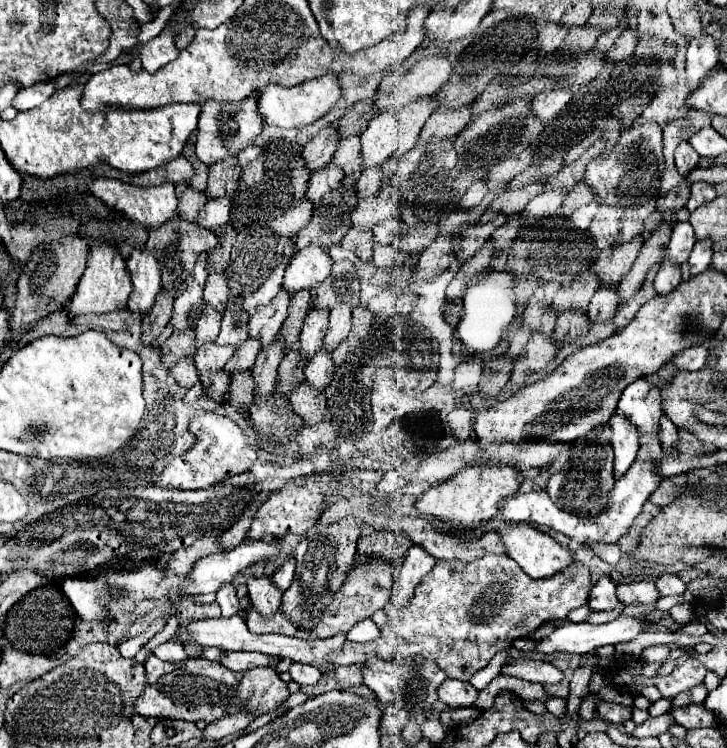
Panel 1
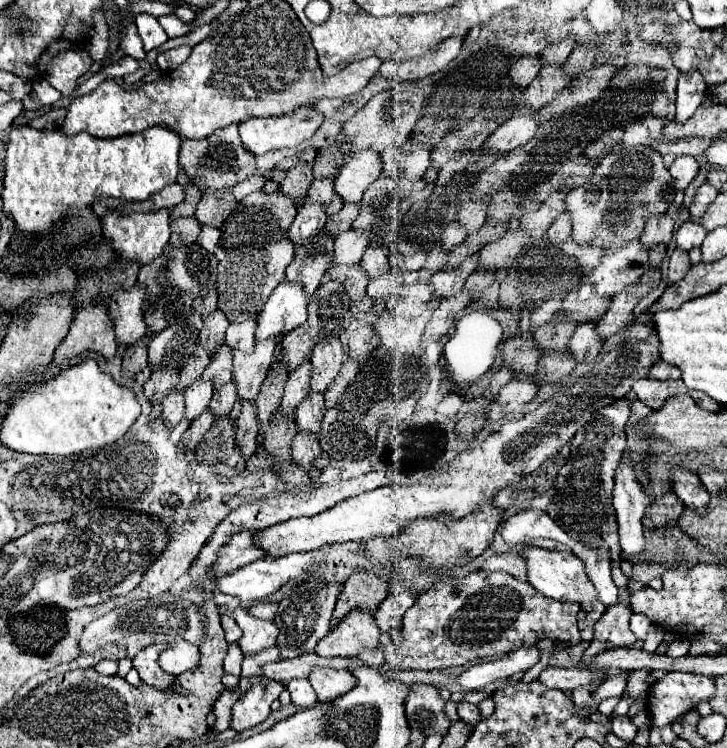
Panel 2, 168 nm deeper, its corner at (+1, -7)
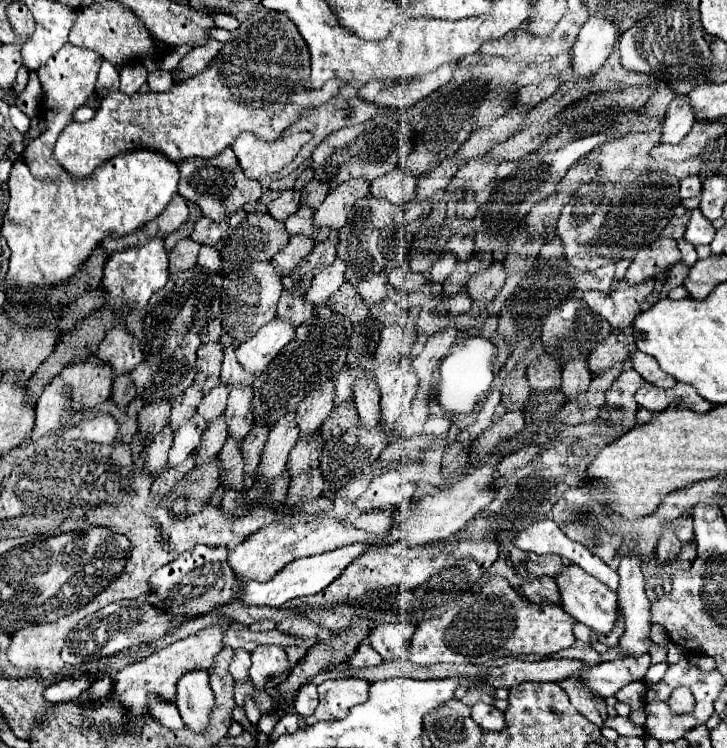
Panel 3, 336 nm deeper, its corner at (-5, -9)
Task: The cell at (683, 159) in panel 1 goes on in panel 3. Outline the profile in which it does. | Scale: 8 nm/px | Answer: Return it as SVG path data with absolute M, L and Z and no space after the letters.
M685 176L681 178L681 198L693 198L701 194L701 178L699 176Z

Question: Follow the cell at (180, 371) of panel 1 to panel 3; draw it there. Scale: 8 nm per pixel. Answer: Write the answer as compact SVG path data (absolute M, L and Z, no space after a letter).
M165 426L153 440L151 444L145 448L145 470L153 476L157 476L165 464L167 464L167 454L169 448L173 444L173 434L169 430L169 426Z

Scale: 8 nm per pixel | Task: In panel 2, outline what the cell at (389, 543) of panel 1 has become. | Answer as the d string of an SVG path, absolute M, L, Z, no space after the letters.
M359 568L345 584L333 610L331 624L335 626L353 608L377 608L389 590L389 580Z

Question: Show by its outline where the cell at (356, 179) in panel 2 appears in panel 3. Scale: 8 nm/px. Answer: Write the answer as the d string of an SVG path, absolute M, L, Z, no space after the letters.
M359 178L359 180L349 180L349 182L341 184L339 188L331 190L313 216L315 228L317 230L321 230L321 228L339 230L345 224L345 214L351 212L355 200L369 194L369 186L371 184L367 180Z

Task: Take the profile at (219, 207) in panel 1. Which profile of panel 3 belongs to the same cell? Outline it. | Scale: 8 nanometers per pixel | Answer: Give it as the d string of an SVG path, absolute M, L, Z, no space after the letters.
M201 246L197 264L203 266L203 268L207 268L207 270L211 270L211 272L217 272L217 270L219 270L219 252L217 252L215 248Z

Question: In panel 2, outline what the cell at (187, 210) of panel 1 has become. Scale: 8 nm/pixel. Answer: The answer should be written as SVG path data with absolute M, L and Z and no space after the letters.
M195 216L173 218L171 220L171 246L185 246L193 244L201 232L201 224Z

